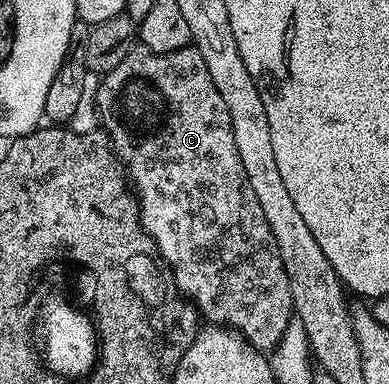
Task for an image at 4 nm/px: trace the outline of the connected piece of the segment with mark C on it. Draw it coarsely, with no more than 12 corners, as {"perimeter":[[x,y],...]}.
{"perimeter":[[135,44],[94,105],[142,228],[207,323],[295,317],[193,44]]}

